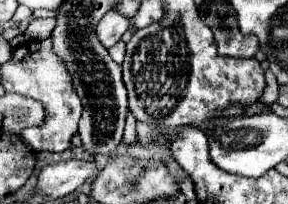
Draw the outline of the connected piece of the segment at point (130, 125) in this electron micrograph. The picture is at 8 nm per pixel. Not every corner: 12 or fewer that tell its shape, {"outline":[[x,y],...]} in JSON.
{"outline":[[128,112],[122,142],[132,146],[138,142],[136,120]]}

